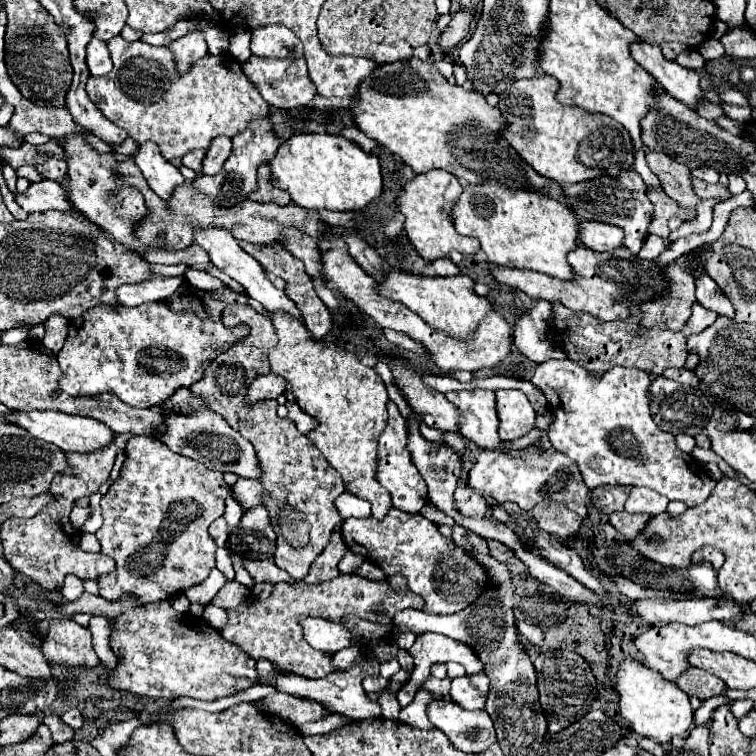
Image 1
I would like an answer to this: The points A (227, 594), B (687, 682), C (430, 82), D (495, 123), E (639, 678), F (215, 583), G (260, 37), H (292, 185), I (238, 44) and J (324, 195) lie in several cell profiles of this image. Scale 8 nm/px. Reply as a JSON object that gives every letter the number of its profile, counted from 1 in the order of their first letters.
{"A":1,"B":2,"C":3,"D":3,"E":4,"F":5,"G":6,"H":7,"I":8,"J":7}

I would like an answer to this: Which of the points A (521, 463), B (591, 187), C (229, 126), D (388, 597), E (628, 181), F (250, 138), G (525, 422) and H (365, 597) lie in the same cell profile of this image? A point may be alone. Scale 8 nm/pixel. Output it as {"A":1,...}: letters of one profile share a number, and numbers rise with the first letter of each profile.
{"A":1,"B":2,"C":3,"D":4,"E":2,"F":5,"G":6,"H":4}

